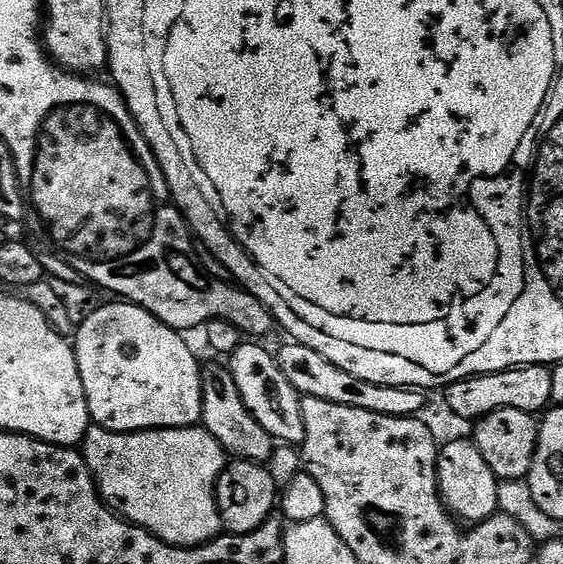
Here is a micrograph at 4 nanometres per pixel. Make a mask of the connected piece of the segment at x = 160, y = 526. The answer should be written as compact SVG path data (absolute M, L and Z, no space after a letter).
M91 428L80 453L103 502L126 521L143 526L175 548L200 546L219 537L223 527L215 486L228 465L228 455L205 428L137 430L135 434Z

